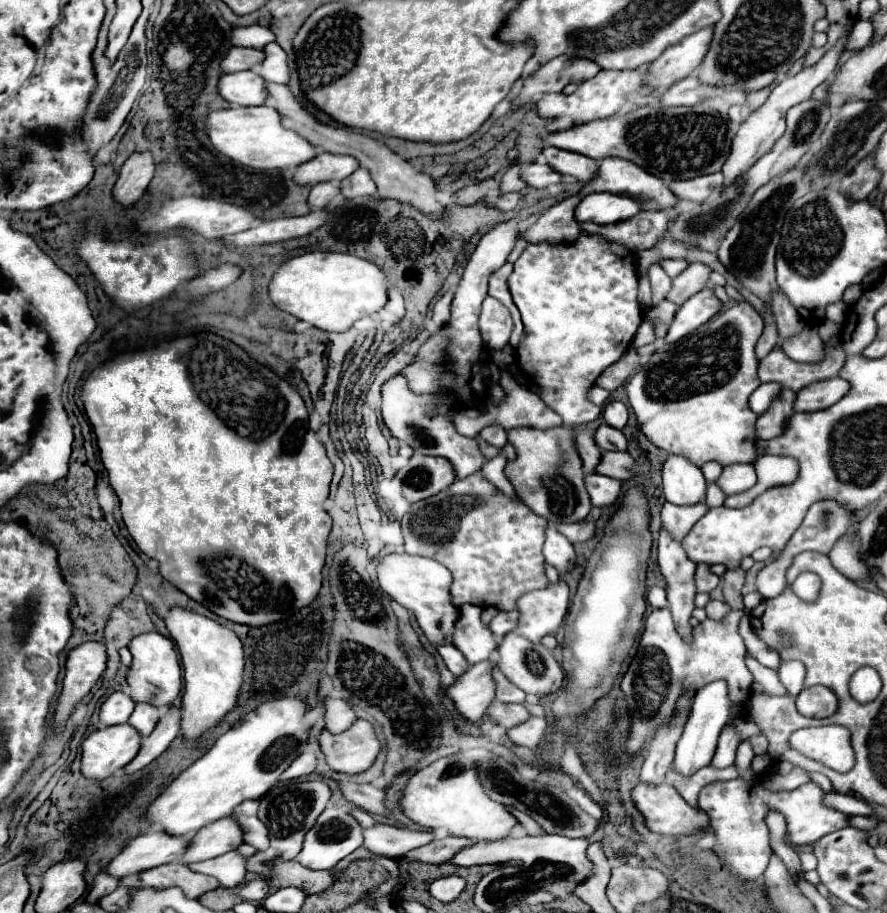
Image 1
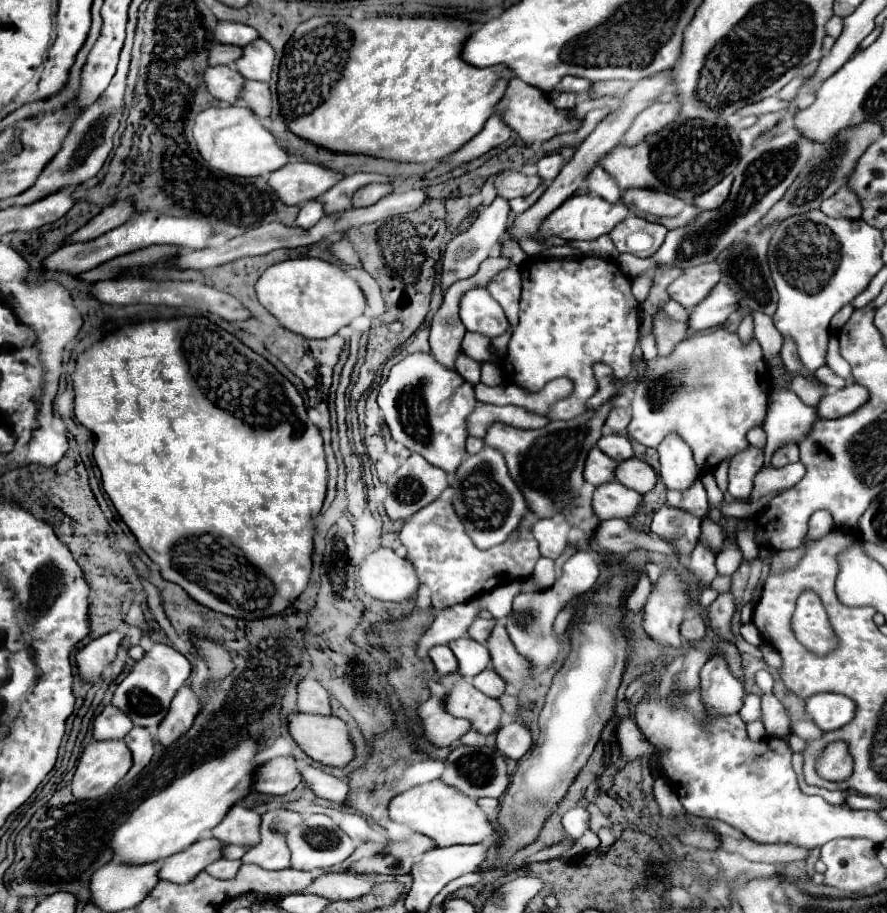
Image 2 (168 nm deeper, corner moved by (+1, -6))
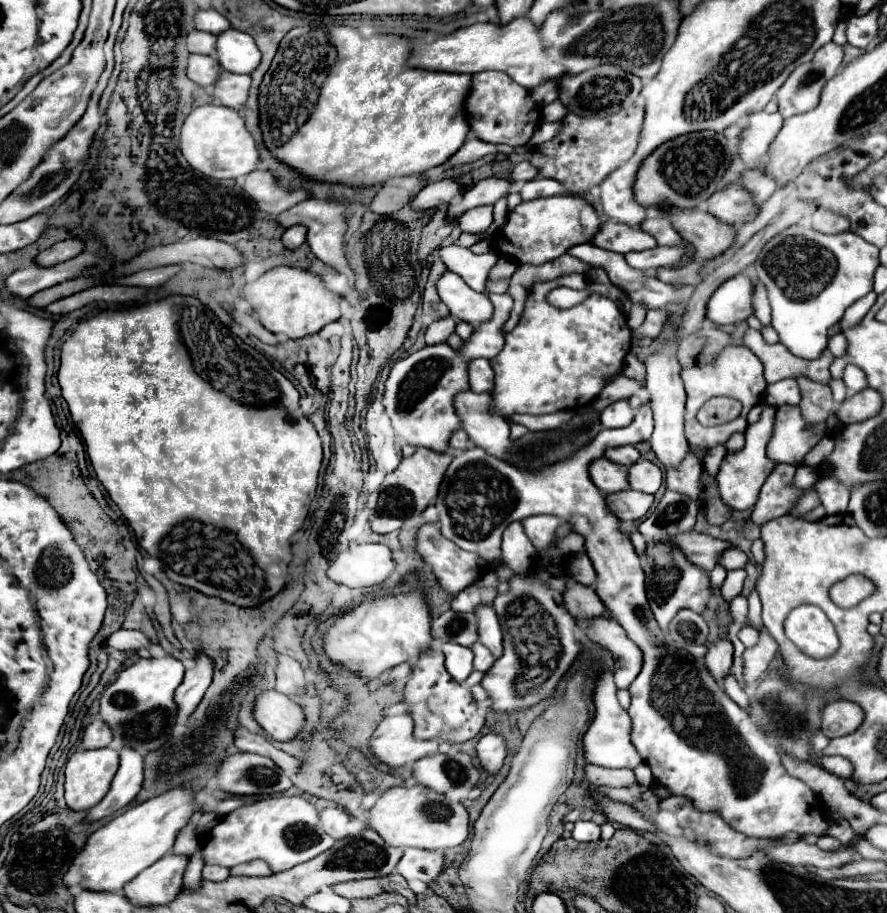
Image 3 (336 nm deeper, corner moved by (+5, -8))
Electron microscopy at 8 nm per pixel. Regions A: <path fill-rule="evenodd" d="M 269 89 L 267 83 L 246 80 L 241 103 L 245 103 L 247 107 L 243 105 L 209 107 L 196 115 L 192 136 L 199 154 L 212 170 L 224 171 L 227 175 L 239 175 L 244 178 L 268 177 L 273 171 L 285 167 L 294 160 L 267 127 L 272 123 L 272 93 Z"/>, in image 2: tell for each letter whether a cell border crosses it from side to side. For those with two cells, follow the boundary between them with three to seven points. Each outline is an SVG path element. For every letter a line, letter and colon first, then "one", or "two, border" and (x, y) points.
A: two, border (247, 107), (257, 116), (267, 125)

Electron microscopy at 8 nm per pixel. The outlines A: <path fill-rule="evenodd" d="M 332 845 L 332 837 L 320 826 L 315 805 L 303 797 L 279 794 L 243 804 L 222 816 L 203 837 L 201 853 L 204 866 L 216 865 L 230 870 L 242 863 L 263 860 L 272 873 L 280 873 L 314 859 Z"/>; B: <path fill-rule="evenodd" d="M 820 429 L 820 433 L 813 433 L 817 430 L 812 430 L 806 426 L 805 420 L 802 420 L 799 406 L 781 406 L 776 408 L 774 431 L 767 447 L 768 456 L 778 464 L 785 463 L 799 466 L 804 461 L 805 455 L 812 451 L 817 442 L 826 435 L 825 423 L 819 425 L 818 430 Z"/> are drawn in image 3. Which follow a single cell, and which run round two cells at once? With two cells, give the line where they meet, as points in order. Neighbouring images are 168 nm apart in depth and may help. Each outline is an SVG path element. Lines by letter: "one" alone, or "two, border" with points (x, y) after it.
A: one
B: one

